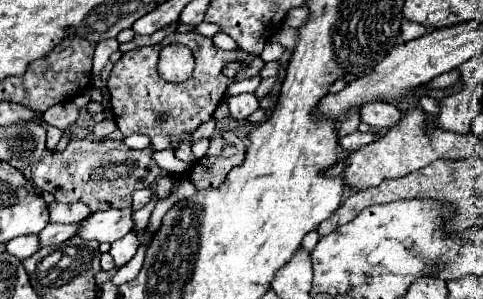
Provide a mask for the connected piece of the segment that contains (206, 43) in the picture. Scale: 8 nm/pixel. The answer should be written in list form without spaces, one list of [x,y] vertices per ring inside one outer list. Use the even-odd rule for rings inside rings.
[[[174,31],[160,45],[138,47],[138,49],[124,53],[122,59],[118,63],[114,63],[114,67],[108,75],[106,87],[110,93],[110,107],[112,107],[114,119],[118,123],[118,129],[122,131],[122,135],[128,137],[132,133],[144,133],[150,137],[152,147],[156,151],[162,151],[162,149],[170,147],[170,143],[178,145],[182,133],[186,133],[186,131],[192,133],[198,125],[208,121],[212,117],[212,113],[216,111],[216,107],[218,107],[220,99],[224,97],[230,83],[254,77],[260,73],[262,67],[264,67],[264,61],[260,57],[248,55],[240,49],[222,51],[212,43],[212,39],[208,39],[200,33],[194,33],[194,31],[186,31],[186,33]],[[170,43],[186,45],[196,59],[192,77],[182,83],[168,83],[158,75],[158,53],[164,45],[170,45]],[[230,61],[246,63],[246,67],[242,71],[238,71],[234,79],[228,79],[222,73],[222,69]]]

